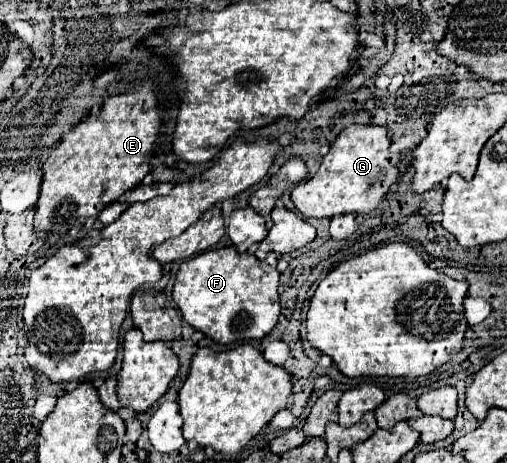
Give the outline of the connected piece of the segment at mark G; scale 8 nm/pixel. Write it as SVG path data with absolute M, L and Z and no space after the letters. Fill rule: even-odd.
M349 125L333 141L315 177L301 181L291 191L291 201L303 217L335 217L341 213L369 213L399 179L399 157L391 157L387 129L379 125Z

